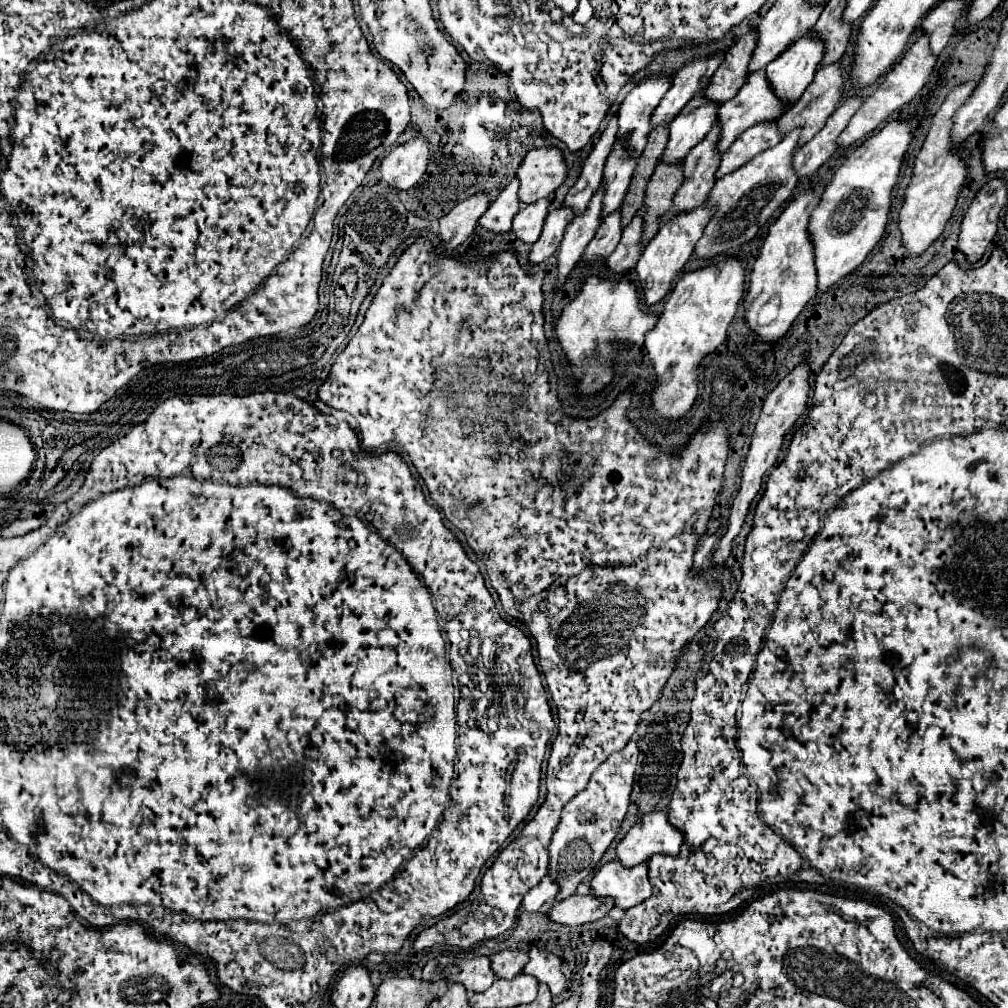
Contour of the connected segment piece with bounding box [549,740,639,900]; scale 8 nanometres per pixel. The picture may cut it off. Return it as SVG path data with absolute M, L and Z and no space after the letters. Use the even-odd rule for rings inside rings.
M631 740L623 750L611 754L611 758L607 758L595 770L587 788L581 794L573 796L563 808L561 822L549 846L551 876L555 882L561 884L561 892L557 894L557 900L563 900L575 894L577 886L595 872L605 850L615 840L631 802L631 790L633 790L635 772L637 772L637 756L639 756L639 746L635 740Z

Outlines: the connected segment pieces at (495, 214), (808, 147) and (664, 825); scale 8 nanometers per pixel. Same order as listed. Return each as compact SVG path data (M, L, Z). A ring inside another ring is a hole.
M515 178L511 184L507 184L503 188L503 192L497 196L497 200L489 206L487 214L483 214L483 218L479 220L483 228L497 232L497 234L511 230L511 222L521 208L517 190L519 190L519 180Z
M849 96L825 122L825 126L813 136L813 140L809 140L807 144L803 144L793 158L793 166L799 178L811 176L813 172L817 172L817 168L837 150L837 138L841 134L841 130L849 124L851 116L861 108L865 100L861 96Z
M667 810L645 814L619 842L617 846L619 862L623 862L625 866L635 866L659 852L677 856L685 840L685 834L677 830L667 816L669 816Z

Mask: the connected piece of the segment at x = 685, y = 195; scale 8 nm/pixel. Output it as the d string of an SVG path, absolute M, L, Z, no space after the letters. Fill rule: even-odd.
M719 120L713 122L709 134L699 142L691 152L685 156L685 180L673 198L671 214L679 214L703 204L715 186L717 178L715 172L719 168L723 152L717 150L721 138L721 124Z

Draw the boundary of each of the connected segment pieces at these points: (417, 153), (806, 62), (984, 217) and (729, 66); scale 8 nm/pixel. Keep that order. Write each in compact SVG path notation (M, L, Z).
M425 136L407 140L405 144L391 150L381 162L381 180L399 190L415 186L427 170L431 158L431 144Z
M807 32L803 38L791 42L791 46L765 68L767 80L775 88L775 94L793 106L799 94L803 94L803 90L811 84L823 54L825 44L819 36L813 36L813 32Z
M1003 178L989 180L965 212L959 250L967 254L969 262L981 260L987 246L993 242L999 224L999 212L1007 204L1007 182Z
M757 30L747 32L735 42L735 46L725 54L719 70L713 74L705 90L707 98L723 104L741 90L741 86L747 82L749 76L749 62L753 58L755 46L757 46Z

